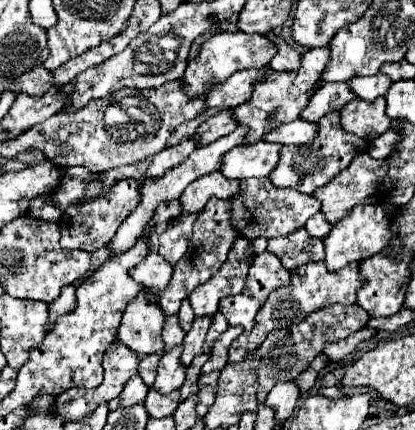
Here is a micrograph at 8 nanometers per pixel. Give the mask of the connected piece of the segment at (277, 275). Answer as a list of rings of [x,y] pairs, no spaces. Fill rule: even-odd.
[[[262,252],[252,260],[246,286],[240,294],[220,300],[220,312],[230,326],[242,326],[246,332],[254,326],[254,316],[268,300],[270,292],[288,284],[290,272],[272,252]]]

